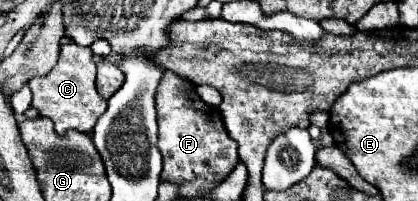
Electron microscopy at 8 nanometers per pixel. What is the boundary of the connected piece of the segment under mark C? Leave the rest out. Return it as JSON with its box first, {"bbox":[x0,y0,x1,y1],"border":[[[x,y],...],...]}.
{"bbox":[28,44,108,136],"border":[[[66,44],[60,50],[56,68],[46,76],[36,76],[28,82],[34,94],[32,106],[40,112],[40,116],[46,116],[54,122],[54,128],[60,136],[64,136],[68,130],[90,132],[96,120],[108,108],[108,102],[98,94],[94,82],[96,82],[96,62],[92,50],[80,48],[76,44]]]}

